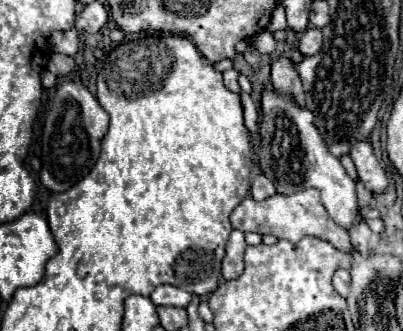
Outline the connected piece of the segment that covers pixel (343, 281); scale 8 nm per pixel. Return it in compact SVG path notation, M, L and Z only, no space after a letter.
M338 268L338 270L334 272L332 284L334 284L334 290L336 290L342 298L346 298L348 292L350 292L350 274L348 274L348 270Z

